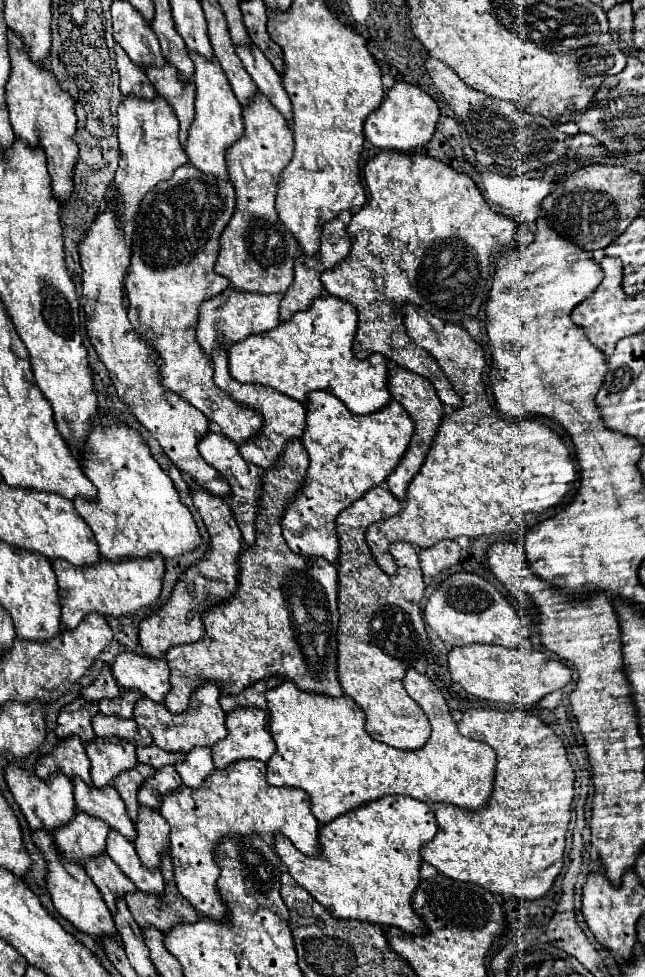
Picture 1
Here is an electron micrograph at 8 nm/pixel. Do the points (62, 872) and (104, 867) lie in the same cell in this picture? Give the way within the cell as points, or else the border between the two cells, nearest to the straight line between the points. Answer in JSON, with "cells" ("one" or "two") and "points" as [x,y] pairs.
{"cells":"two","points":[[84,866],[88,877],[92,879],[94,885],[96,885],[101,896],[104,898],[110,913],[113,914]]}

